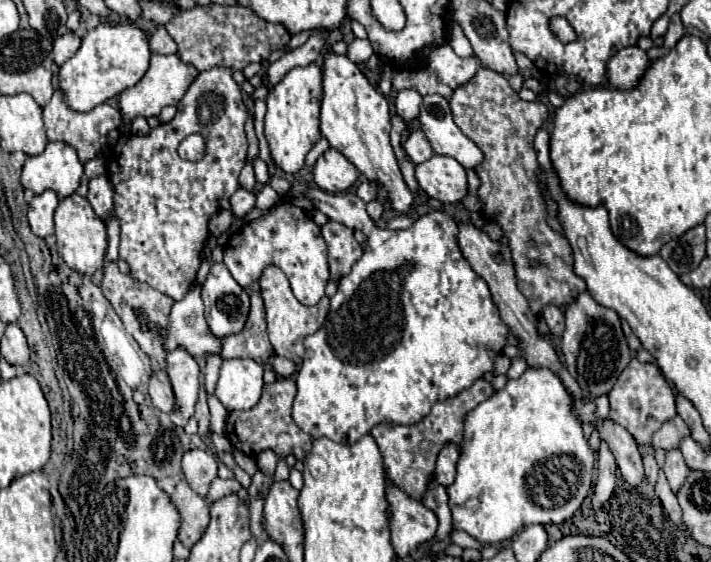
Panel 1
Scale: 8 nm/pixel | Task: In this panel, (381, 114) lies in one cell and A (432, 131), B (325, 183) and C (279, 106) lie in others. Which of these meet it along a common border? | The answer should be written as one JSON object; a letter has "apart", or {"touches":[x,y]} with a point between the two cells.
{"A":"apart","B":{"touches":[347,158]},"C":{"touches":[320,99]}}

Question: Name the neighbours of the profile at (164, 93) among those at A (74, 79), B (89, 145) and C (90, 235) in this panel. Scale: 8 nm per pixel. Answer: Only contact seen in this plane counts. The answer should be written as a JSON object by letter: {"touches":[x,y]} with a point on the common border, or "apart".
{"A":{"touches":[140,79]},"B":{"touches":[120,113]},"C":"apart"}

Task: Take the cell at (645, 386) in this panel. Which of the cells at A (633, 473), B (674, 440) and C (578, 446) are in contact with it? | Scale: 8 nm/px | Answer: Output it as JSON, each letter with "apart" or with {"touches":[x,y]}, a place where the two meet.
{"A":{"touches":[628,432]},"B":{"touches":[659,428]},"C":"apart"}

